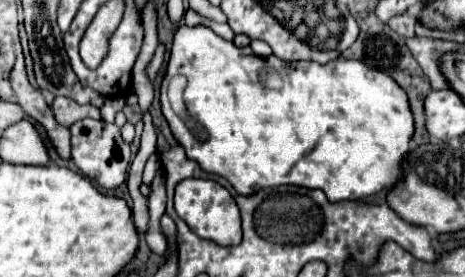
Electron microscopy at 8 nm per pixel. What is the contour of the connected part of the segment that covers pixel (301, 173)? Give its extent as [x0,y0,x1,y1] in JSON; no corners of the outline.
[162,25,414,203]

